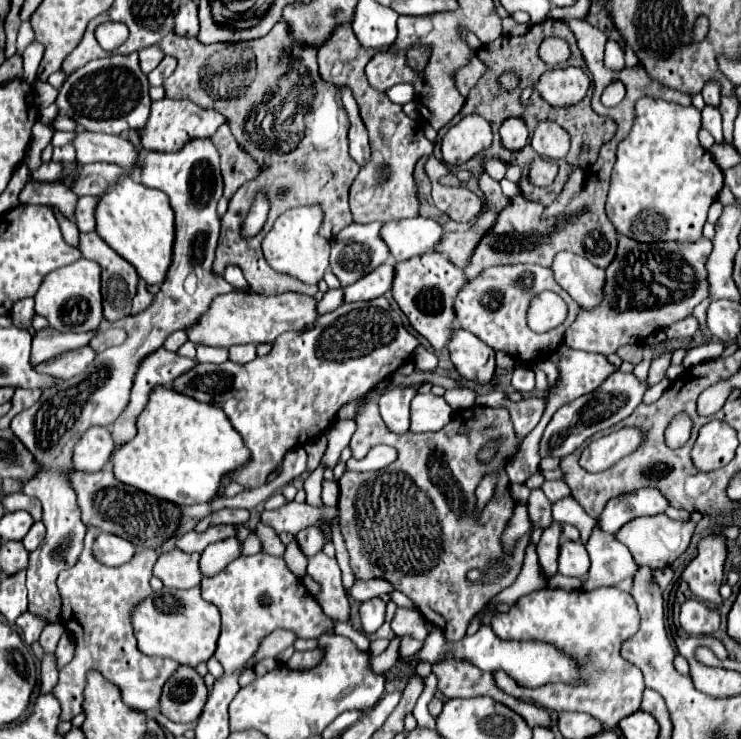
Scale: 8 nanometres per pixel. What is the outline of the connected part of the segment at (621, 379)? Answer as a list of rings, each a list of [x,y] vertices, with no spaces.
[[[616,370],[594,392],[584,394],[582,398],[576,398],[574,402],[562,406],[562,410],[558,410],[554,414],[554,418],[546,426],[544,438],[540,442],[540,456],[542,458],[544,456],[558,456],[560,458],[560,456],[572,454],[592,434],[606,430],[606,428],[618,424],[620,420],[624,420],[626,416],[630,416],[632,410],[642,402],[646,390],[648,390],[646,380],[638,380],[632,372],[626,374],[622,370]]]

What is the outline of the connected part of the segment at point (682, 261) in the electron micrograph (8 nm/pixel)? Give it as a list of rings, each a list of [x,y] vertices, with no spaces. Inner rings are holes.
[[[618,236],[616,256],[610,262],[604,282],[604,298],[598,306],[586,310],[580,308],[574,324],[564,334],[564,344],[568,348],[578,348],[586,352],[612,354],[624,344],[642,344],[652,332],[664,330],[670,324],[686,318],[692,310],[706,298],[706,268],[704,262],[710,254],[710,240],[700,238],[698,242],[650,242],[642,244],[626,236]]]

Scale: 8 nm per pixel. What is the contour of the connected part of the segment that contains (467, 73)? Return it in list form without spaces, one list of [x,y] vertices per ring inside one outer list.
[[[476,54],[468,60],[466,66],[460,66],[454,72],[454,82],[460,94],[466,98],[484,72],[486,72],[486,64]]]

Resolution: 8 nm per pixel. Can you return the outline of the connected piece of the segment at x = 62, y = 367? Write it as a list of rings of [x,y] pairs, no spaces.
[[[82,346],[78,350],[64,352],[48,360],[48,374],[52,374],[58,380],[68,380],[72,376],[82,374],[82,370],[86,370],[86,366],[94,360],[94,356],[96,354],[90,346]]]

